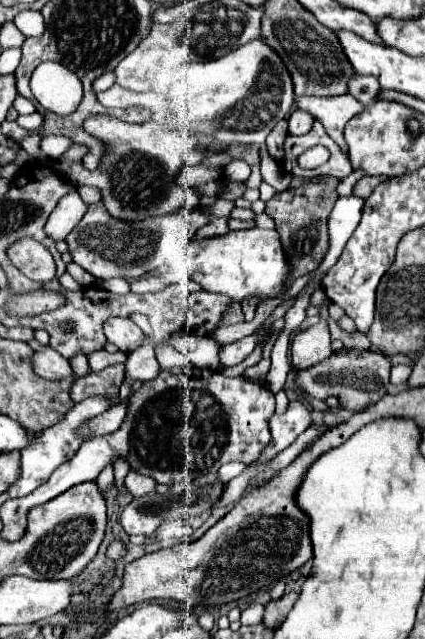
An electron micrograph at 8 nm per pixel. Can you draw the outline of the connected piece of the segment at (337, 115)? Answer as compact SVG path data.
M297 96L297 106L301 110L311 112L327 130L327 134L339 144L339 148L347 156L347 144L343 138L345 124L363 112L363 104L349 96L333 96L333 98L313 98L313 96Z

